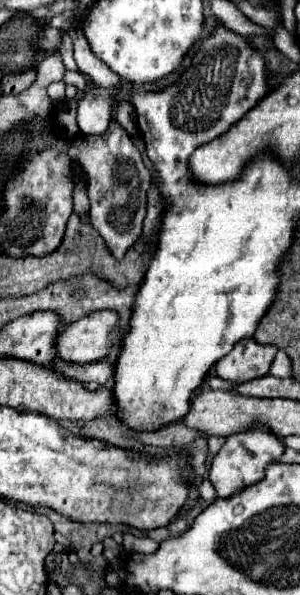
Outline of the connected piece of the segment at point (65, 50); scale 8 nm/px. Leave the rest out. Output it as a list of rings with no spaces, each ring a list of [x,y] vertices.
[[[63,37],[58,53],[60,54],[67,70],[79,72],[79,68],[77,68],[76,62],[73,58],[72,44],[68,37]]]

